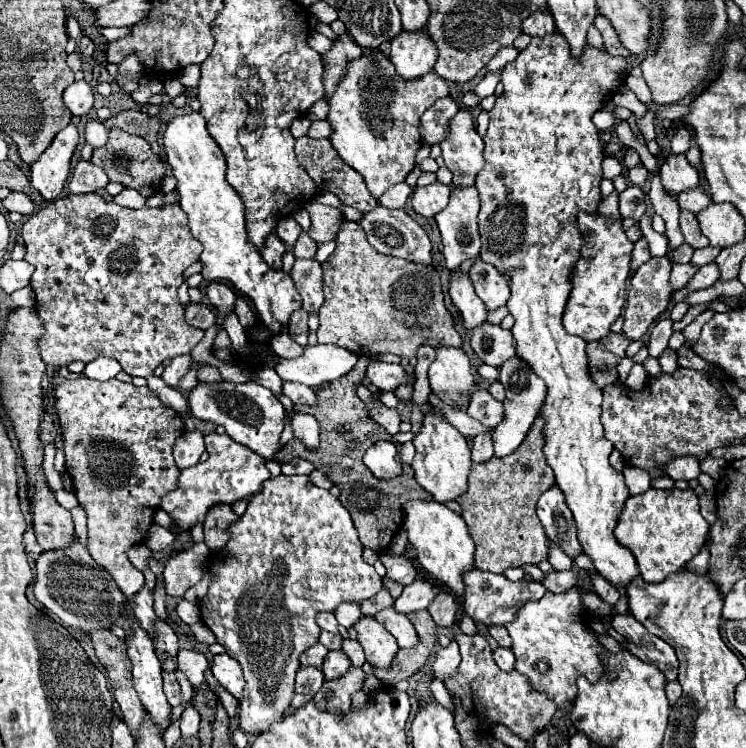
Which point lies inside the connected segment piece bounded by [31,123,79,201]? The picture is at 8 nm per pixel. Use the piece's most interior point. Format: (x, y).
(48, 174)

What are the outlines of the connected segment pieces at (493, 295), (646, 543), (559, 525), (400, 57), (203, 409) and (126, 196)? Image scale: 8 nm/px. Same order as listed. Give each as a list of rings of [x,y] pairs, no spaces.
[[[477,259],[469,271],[469,279],[475,287],[475,293],[485,303],[489,311],[505,307],[509,301],[509,283],[493,265]]]
[[[649,489],[643,495],[630,496],[615,527],[615,539],[635,555],[647,583],[659,583],[669,573],[683,569],[705,545],[707,533],[709,523],[699,513],[699,499],[693,489]]]
[[[553,485],[549,487],[537,501],[537,515],[545,527],[545,533],[551,541],[555,541],[569,557],[577,557],[581,553],[581,545],[577,541],[577,529],[571,515],[571,509],[565,503],[563,491]]]
[[[403,31],[391,41],[389,59],[393,61],[397,75],[407,81],[419,79],[433,71],[437,61],[435,43],[429,39],[427,33],[423,35],[409,35]]]
[[[255,381],[247,383],[197,383],[189,391],[189,407],[197,419],[211,421],[225,427],[227,435],[237,443],[257,451],[265,459],[275,459],[275,453],[281,449],[279,435],[285,427],[285,409],[279,399]]]
[[[123,189],[119,195],[113,197],[113,201],[121,207],[129,207],[129,209],[139,209],[139,207],[145,207],[145,197],[139,195],[135,189]]]

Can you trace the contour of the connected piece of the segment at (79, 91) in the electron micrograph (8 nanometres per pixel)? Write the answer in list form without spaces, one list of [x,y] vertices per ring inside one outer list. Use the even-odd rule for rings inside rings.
[[[75,81],[71,87],[65,89],[63,93],[63,101],[67,105],[67,109],[73,115],[87,115],[93,107],[93,91],[91,85],[87,81]]]

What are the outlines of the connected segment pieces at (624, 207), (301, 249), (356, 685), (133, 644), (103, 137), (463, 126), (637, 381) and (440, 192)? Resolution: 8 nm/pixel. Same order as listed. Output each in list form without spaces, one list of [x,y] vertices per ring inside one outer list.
[[[629,185],[621,195],[619,195],[619,211],[621,217],[631,217],[635,221],[635,227],[639,227],[641,217],[645,215],[645,193],[637,185]]]
[[[303,231],[293,247],[293,253],[295,257],[303,257],[303,259],[313,259],[315,253],[317,253],[317,243]]]
[[[351,667],[343,679],[337,681],[325,681],[321,691],[315,693],[313,701],[321,711],[331,713],[347,713],[351,709],[351,695],[361,689],[365,679],[363,669]]]
[[[135,621],[133,635],[127,641],[127,653],[133,663],[133,683],[145,711],[151,715],[153,723],[165,731],[171,725],[171,705],[163,693],[161,665],[151,647],[149,635]]]
[[[89,121],[87,123],[87,127],[85,127],[85,139],[87,139],[87,143],[93,147],[93,149],[97,149],[97,147],[103,147],[105,143],[107,143],[107,129],[103,127],[103,123],[99,123],[99,121]]]
[[[459,111],[455,119],[451,119],[449,137],[441,143],[441,149],[445,165],[453,173],[451,187],[463,189],[475,185],[475,177],[485,165],[485,145],[467,111]]]
[[[636,363],[628,374],[627,385],[634,391],[641,391],[647,383],[647,376],[642,363]]]
[[[435,181],[427,187],[417,187],[411,195],[411,205],[419,215],[431,219],[433,215],[437,215],[447,207],[449,197],[451,197],[451,187]]]

